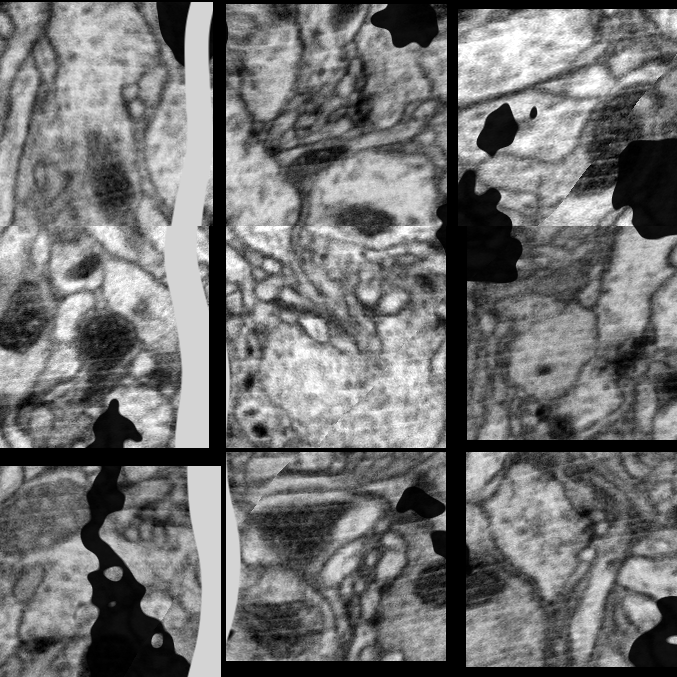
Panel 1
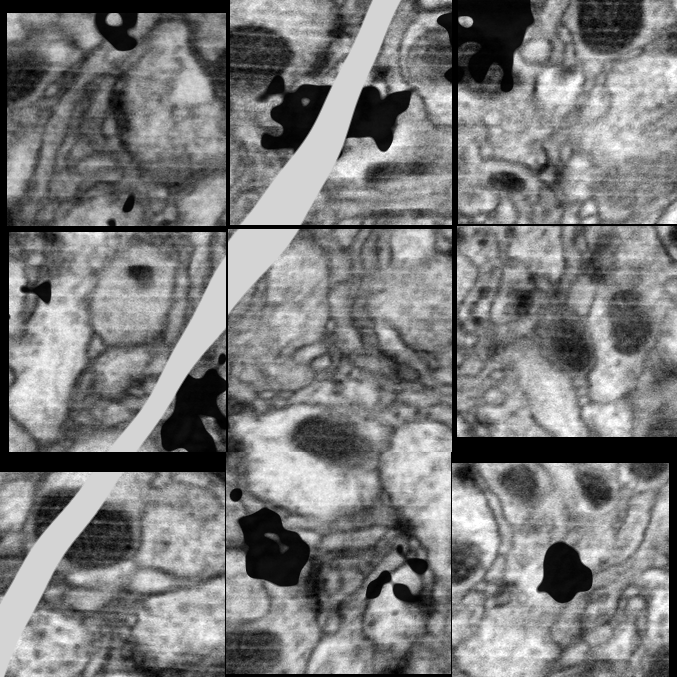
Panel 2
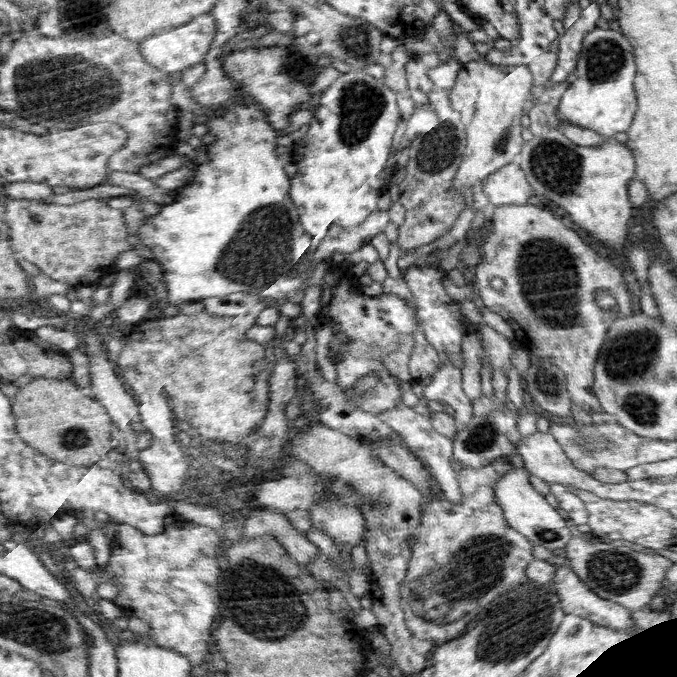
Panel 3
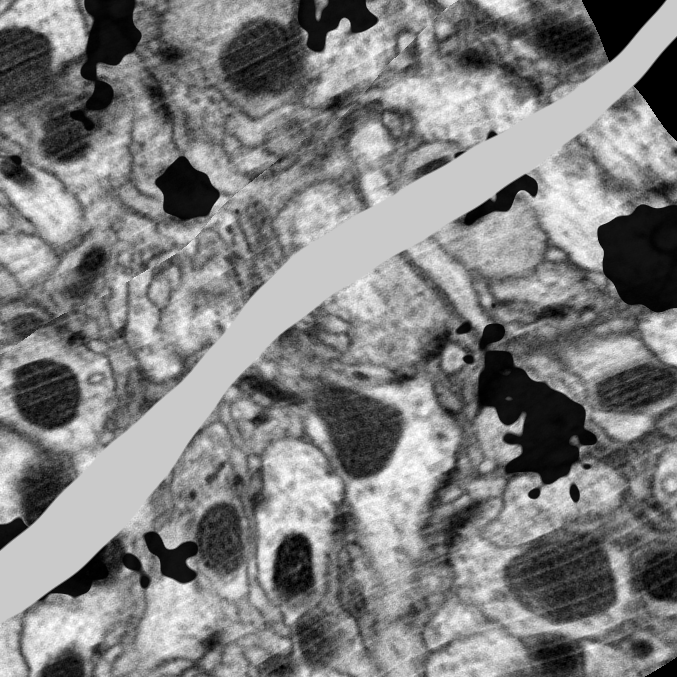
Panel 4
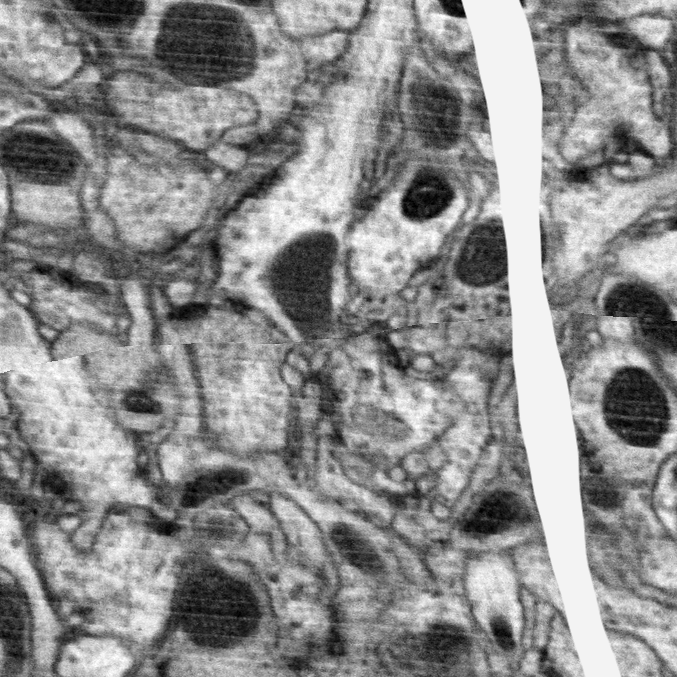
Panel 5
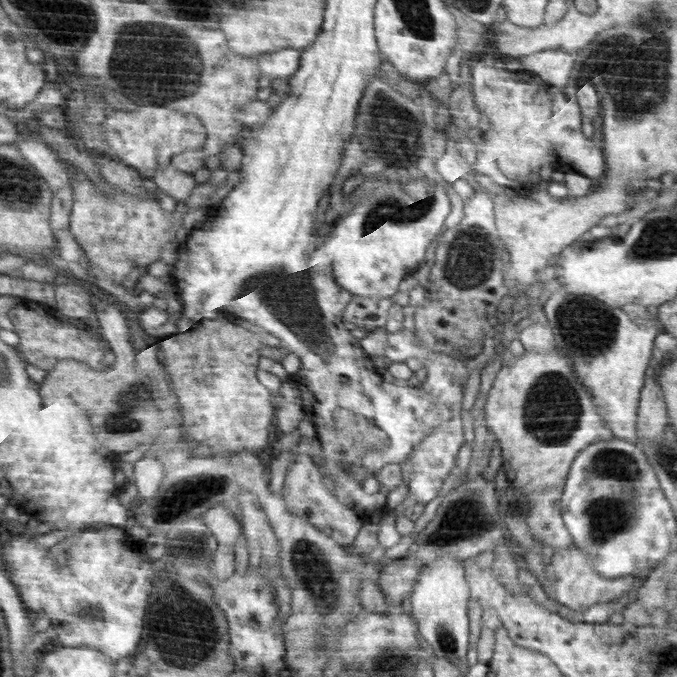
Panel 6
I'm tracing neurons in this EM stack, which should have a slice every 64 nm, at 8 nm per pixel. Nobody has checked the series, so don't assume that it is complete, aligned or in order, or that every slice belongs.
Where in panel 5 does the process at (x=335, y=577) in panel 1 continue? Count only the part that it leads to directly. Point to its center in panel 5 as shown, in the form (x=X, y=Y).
(x=303, y=534)

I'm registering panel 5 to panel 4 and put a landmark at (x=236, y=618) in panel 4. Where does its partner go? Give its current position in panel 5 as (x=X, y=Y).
(x=548, y=180)

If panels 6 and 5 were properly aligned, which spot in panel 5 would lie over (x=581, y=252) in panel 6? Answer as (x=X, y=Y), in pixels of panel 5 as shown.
(x=635, y=237)

